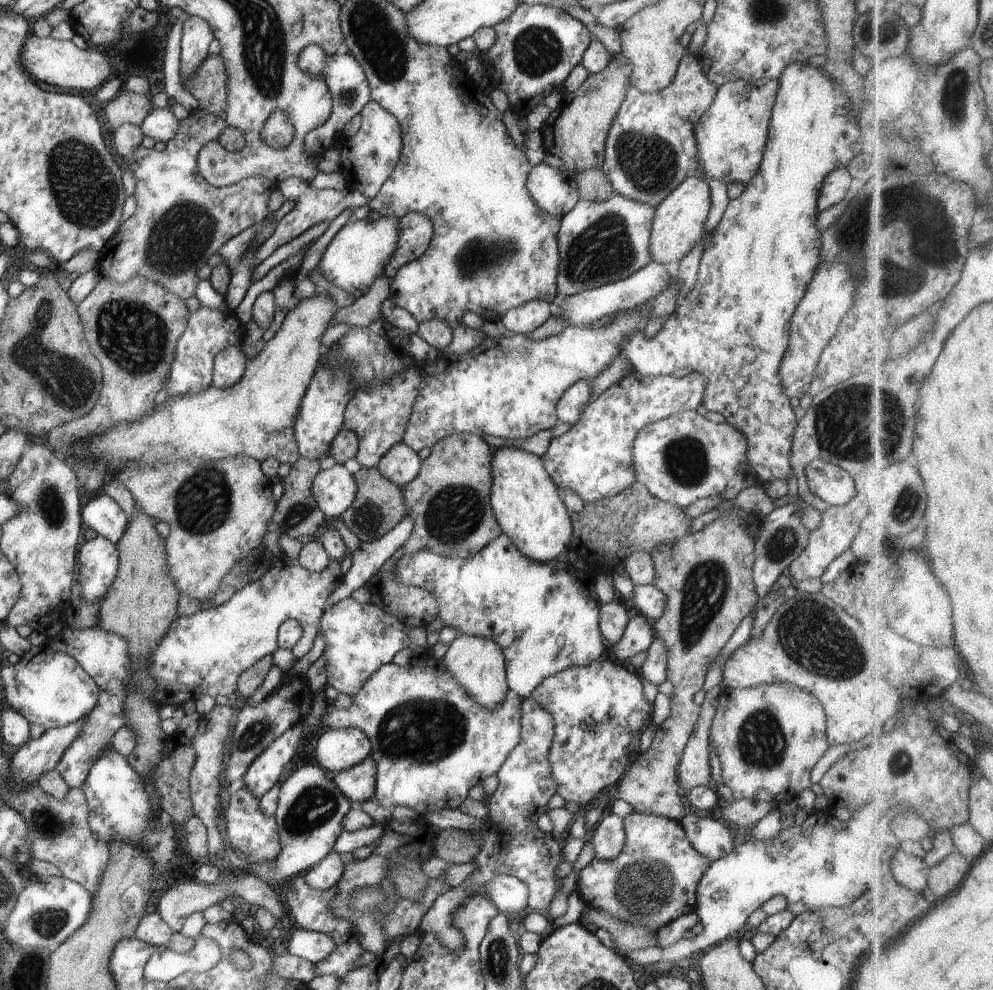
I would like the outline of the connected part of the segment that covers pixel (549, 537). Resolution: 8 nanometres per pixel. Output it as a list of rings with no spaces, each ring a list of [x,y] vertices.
[[[518,447],[496,449],[490,461],[491,468],[491,505],[494,516],[512,542],[526,556],[540,562],[564,558],[570,551],[569,544],[573,535],[571,511],[564,505],[564,498],[559,493],[557,484],[548,474],[543,460],[535,454]]]

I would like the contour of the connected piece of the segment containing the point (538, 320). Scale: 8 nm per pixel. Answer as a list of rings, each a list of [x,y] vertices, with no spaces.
[[[531,300],[507,310],[500,321],[508,330],[526,335],[546,322],[552,314],[554,314],[552,304],[547,300]]]

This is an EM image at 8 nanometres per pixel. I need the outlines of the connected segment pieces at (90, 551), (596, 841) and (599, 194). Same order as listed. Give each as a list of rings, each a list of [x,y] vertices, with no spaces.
[[[98,535],[84,543],[78,552],[78,560],[80,570],[76,572],[76,580],[81,586],[83,599],[87,603],[103,600],[118,570],[117,543]]]
[[[614,813],[608,814],[594,830],[591,841],[595,848],[595,857],[600,860],[616,858],[625,843],[623,818]]]
[[[586,169],[575,172],[579,198],[592,202],[604,202],[616,194],[610,179],[600,169]]]

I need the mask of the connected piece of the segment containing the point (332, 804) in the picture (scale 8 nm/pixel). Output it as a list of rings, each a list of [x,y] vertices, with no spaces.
[[[314,764],[303,766],[300,770],[286,778],[280,785],[277,809],[274,814],[279,832],[280,854],[273,862],[256,861],[255,863],[251,863],[243,859],[239,868],[243,872],[258,875],[264,880],[269,880],[270,883],[275,883],[280,880],[282,882],[289,881],[295,876],[302,875],[309,868],[315,867],[320,860],[333,851],[334,843],[343,831],[342,819],[351,808],[352,803],[340,792],[340,789],[334,784],[334,781],[328,779],[320,766],[314,766]]]

